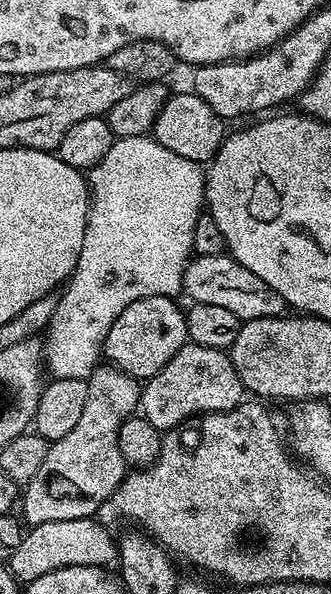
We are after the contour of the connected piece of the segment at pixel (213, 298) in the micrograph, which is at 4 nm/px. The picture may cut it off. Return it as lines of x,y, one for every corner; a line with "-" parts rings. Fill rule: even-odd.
228,254
193,257
184,270
182,290
191,303
225,307
241,321
253,320
258,315
281,315
286,308
284,299
276,291
-
259,293
260,299
256,297

